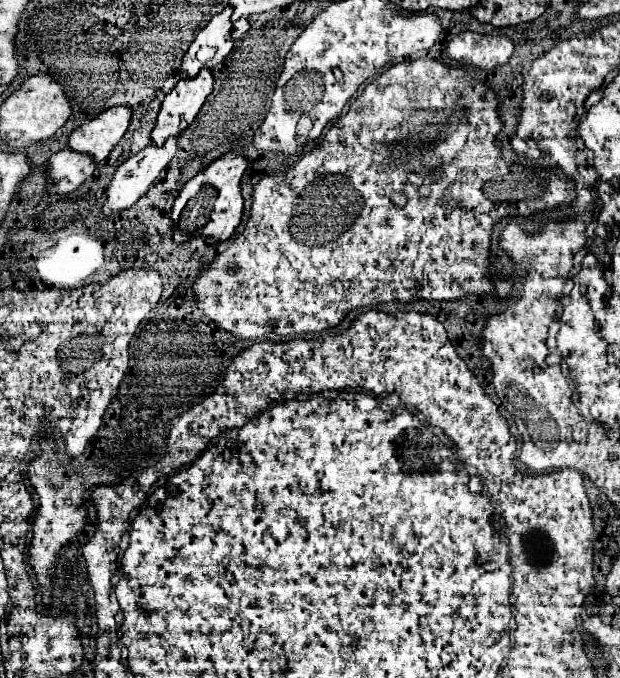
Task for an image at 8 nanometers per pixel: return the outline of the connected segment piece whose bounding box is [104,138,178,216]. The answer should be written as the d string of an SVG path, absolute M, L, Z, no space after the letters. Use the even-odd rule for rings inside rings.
M168 138L162 146L150 144L144 150L140 150L138 154L130 156L124 164L120 164L114 178L112 178L112 182L110 182L110 186L108 186L108 200L104 204L104 216L112 216L112 214L116 214L124 208L130 208L136 200L140 200L148 192L148 188L156 180L156 176L176 156L176 152L178 152L178 138Z

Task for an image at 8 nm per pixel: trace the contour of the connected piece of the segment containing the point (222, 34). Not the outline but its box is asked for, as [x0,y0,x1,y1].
[182,6,250,78]

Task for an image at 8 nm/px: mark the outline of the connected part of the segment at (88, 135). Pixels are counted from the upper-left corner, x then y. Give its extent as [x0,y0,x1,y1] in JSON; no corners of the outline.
[70,108,132,162]

